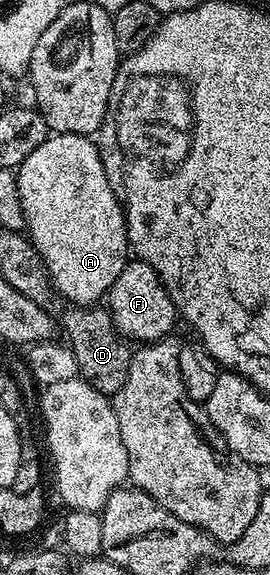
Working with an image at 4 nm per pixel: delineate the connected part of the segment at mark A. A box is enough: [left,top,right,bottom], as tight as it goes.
[16,132,131,305]

